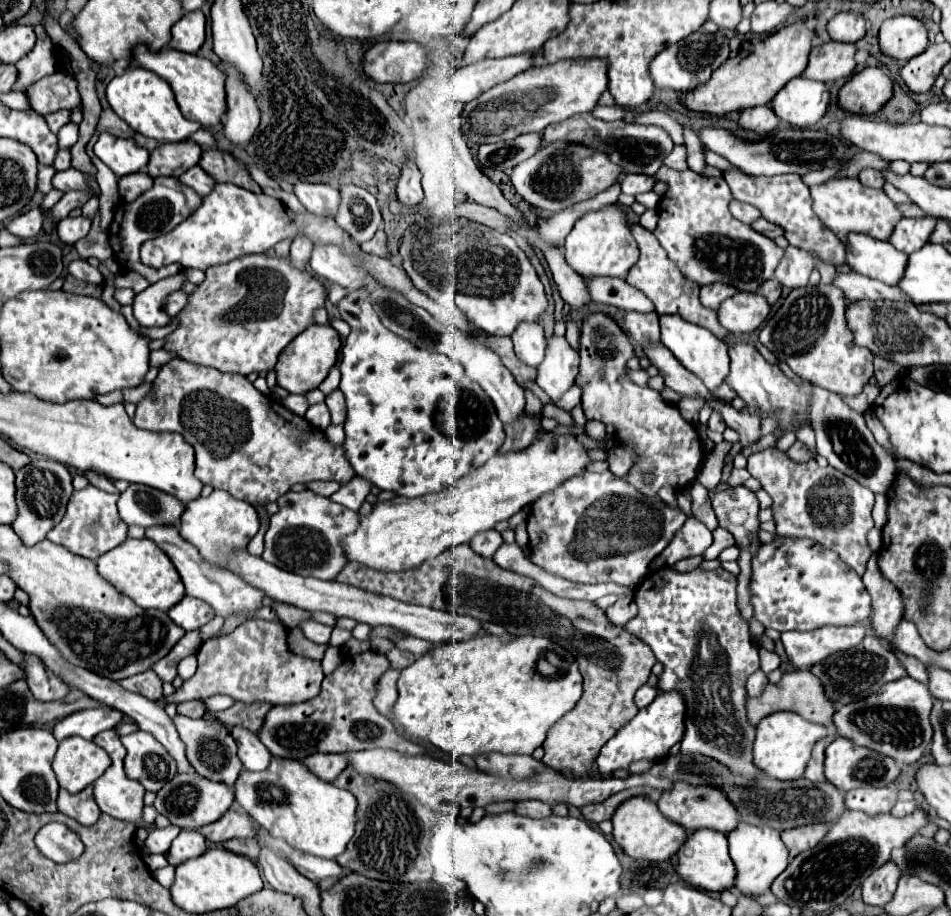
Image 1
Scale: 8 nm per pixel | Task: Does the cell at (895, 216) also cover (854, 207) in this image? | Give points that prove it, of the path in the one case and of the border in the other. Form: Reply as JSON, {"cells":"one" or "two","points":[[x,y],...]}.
{"cells":"one","points":[[869,205],[857,205]]}

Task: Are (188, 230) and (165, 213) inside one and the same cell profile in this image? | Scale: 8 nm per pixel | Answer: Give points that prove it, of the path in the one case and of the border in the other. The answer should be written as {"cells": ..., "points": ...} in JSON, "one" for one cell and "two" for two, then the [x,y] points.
{"cells":"two","points":[[142,245],[148,240],[171,232],[178,224],[189,218],[189,215],[192,215],[193,211],[196,211],[197,207],[201,206],[203,197]]}

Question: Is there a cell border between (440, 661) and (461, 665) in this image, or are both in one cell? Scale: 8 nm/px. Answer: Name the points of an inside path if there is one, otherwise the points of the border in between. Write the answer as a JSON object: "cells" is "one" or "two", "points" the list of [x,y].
{"cells":"one","points":[[453,650]]}

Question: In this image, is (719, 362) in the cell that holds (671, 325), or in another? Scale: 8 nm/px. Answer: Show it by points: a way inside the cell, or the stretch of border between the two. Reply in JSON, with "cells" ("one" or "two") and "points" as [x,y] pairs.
{"cells":"one","points":[[683,345],[701,354]]}

